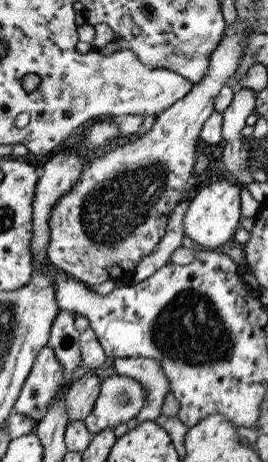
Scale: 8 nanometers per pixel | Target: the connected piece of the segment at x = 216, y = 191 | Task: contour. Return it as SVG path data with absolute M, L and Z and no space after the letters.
M224 179L212 182L193 194L188 211L184 218L184 233L194 240L197 249L222 249L226 244L233 243L234 234L241 228L240 220L240 191L241 186Z

